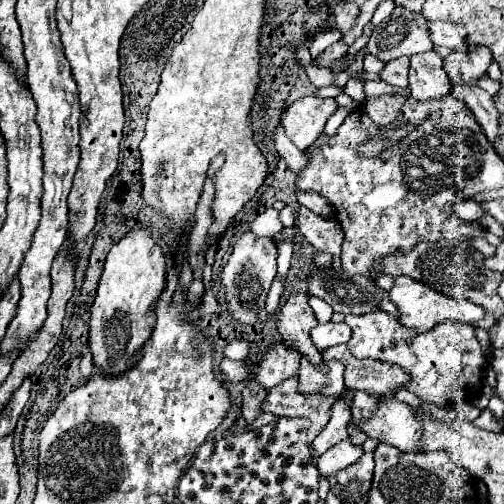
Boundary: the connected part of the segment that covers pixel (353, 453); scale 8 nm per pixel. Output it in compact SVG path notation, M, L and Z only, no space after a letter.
M345 439L343 443L331 447L327 453L323 453L317 459L317 469L323 477L335 477L341 467L347 467L351 463L355 463L359 457L363 455L363 447L355 447L349 443L349 439Z

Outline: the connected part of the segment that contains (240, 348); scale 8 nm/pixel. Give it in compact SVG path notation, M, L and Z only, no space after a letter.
M231 341L225 349L223 355L227 359L245 359L249 353L249 343L247 341Z

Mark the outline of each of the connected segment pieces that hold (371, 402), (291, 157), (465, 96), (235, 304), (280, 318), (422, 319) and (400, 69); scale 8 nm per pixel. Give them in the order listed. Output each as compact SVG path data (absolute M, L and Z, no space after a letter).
M357 391L355 393L355 397L353 397L353 423L357 425L361 419L367 419L373 411L375 411L375 403L377 403L379 399L377 397L373 397L373 395L369 395L369 393L363 393L363 391Z
M281 123L275 127L275 133L273 133L273 141L275 141L275 149L279 151L279 155L285 159L285 163L291 167L293 173L299 173L299 169L305 165L307 161L307 155L303 155L303 151L295 149L293 143L285 137L285 131L281 127Z
M463 83L463 85L453 85L451 87L451 95L465 101L469 105L469 109L473 111L477 123L483 127L487 139L493 143L497 141L497 127L499 127L499 113L493 105L493 97L483 91L481 87L477 85L471 85L471 83Z
M243 233L233 253L223 269L223 285L227 289L227 303L229 311L233 313L233 319L237 319L243 325L253 325L259 319L259 313L265 309L267 291L273 283L273 277L277 273L277 247L267 237L257 237L253 233Z
M305 293L287 295L287 299L281 303L279 311L275 313L275 321L277 321L277 329L279 329L281 337L285 339L285 343L295 345L301 355L309 357L309 361L313 365L319 365L321 353L311 343L311 335L309 335L309 329L313 329L317 325L317 321L311 313L307 299L309 297Z
M407 275L395 277L395 283L389 289L389 301L393 305L397 305L397 309L399 309L399 323L403 327L411 329L413 333L425 333L431 327L435 327L437 323L443 323L447 319L449 321L473 323L473 321L483 319L483 315L485 315L485 311L481 307L477 307L475 303L471 303L471 301L455 301L451 297L445 297L439 291L433 291L431 287L425 287L423 283L415 281L415 279L407 277Z
M399 57L385 63L385 69L379 73L379 79L405 89L407 87L407 71L409 71L409 57Z

